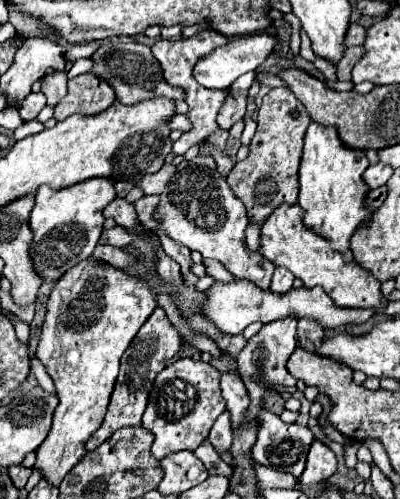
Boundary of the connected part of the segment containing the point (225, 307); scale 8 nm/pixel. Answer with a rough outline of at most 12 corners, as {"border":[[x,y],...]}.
{"border":[[250,280],[216,282],[204,312],[224,334],[286,316],[336,330],[368,310],[336,306],[322,288],[284,296]]}

